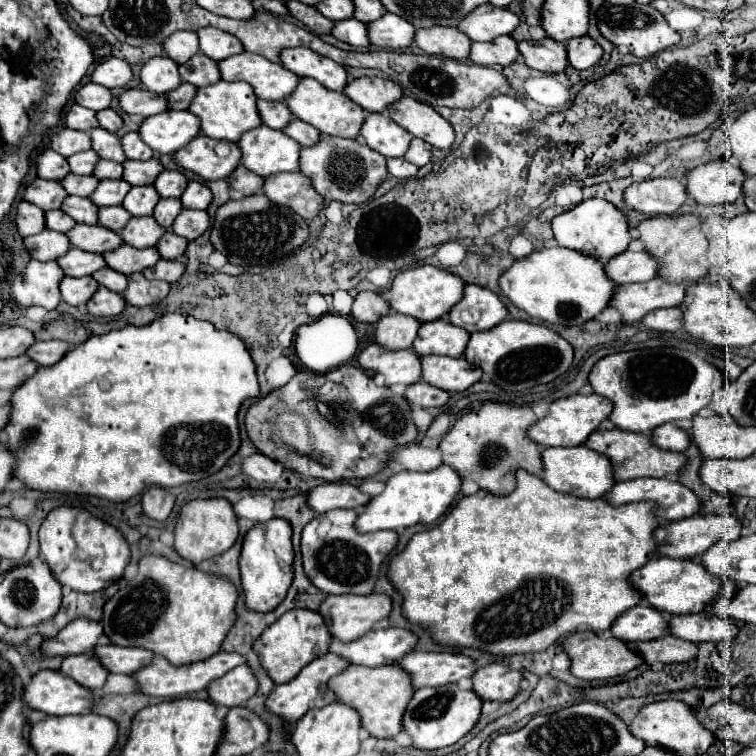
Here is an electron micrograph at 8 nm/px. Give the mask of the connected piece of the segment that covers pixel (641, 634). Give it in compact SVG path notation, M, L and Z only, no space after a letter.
M636 605L618 617L610 631L614 637L626 643L650 641L668 633L668 621L668 615L664 615L662 611L648 605Z

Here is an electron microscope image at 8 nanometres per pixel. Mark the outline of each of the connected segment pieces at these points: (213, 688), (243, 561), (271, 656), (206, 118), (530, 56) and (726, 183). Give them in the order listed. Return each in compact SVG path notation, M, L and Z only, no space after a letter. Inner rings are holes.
M238 665L224 677L212 681L208 693L216 705L232 709L236 705L246 705L246 701L256 693L256 689L258 681L254 671L248 665Z
M270 519L252 527L242 545L240 555L240 573L242 573L242 587L246 595L246 605L252 611L272 611L278 603L286 597L286 591L294 579L292 571L294 551L292 551L292 527L286 519Z
M298 609L284 613L280 621L272 623L272 627L268 627L264 635L260 635L260 639L256 641L256 651L260 651L260 661L264 663L268 675L272 675L276 683L284 683L294 679L300 673L300 669L308 665L312 659L326 655L330 641L332 635L326 627L324 617L318 611Z
M218 81L208 87L200 87L188 107L190 113L194 113L200 119L200 133L212 139L224 139L224 141L236 141L244 131L250 131L252 127L260 125L260 115L256 115L256 97L252 95L252 87L248 83L228 83Z
M548 37L536 43L520 41L518 51L530 69L536 69L542 73L562 73L568 65L568 59L564 55L564 45Z
M726 157L704 163L686 175L688 195L702 205L734 203L742 197L744 171Z

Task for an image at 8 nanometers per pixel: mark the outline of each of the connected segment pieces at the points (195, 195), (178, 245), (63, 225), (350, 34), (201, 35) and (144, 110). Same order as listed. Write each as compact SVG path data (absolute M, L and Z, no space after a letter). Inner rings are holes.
M190 181L184 189L184 195L180 195L184 209L206 209L212 201L212 191L198 181Z
M170 229L160 237L160 241L156 243L156 249L160 253L162 259L180 259L186 251L188 241L180 239L180 235L174 235Z
M60 209L48 211L44 217L46 217L46 227L52 229L52 231L60 231L60 233L66 233L66 231L72 229L74 223L76 223L72 217L64 215L64 211L60 211Z
M358 19L336 21L332 27L332 37L338 41L344 41L348 45L354 45L354 47L366 47L368 45L366 23L360 23Z
M204 27L196 33L198 33L198 41L200 41L200 51L214 61L222 61L230 55L238 55L244 51L242 43L236 37L220 31L220 29Z
M126 89L118 101L124 113L140 115L144 119L162 113L168 107L168 103L164 103L164 95L152 95L150 91L144 89Z

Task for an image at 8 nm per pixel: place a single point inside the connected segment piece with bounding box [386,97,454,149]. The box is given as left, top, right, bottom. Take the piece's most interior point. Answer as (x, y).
(420, 120)

